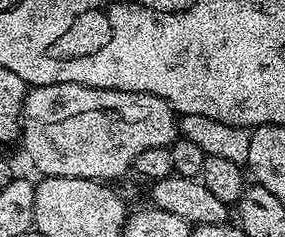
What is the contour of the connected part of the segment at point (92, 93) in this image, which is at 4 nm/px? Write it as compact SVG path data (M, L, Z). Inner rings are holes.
M49 84L48 86L33 86L27 91L24 98L24 110L22 111L22 135L20 144L26 147L26 152L30 155L30 160L39 168L42 176L63 176L64 178L88 178L89 180L100 180L103 182L114 182L117 176L122 176L127 171L133 169L136 158L144 154L144 150L153 148L169 148L175 140L179 139L178 131L179 117L171 108L167 100L156 98L152 94L143 92L121 92L111 88L93 88L83 84Z

